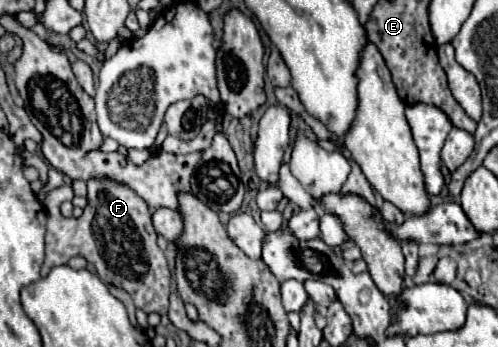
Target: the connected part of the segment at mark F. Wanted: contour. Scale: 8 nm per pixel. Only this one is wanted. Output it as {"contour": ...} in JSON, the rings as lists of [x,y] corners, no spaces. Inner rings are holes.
{"contour":[[[89,178],[87,188],[89,204],[81,218],[65,218],[57,210],[47,210],[45,262],[41,276],[47,276],[53,266],[67,264],[73,256],[83,256],[97,268],[99,278],[105,280],[105,284],[127,290],[137,308],[161,316],[167,314],[171,274],[165,254],[157,246],[157,232],[153,230],[147,202],[137,192],[111,178]]]}

